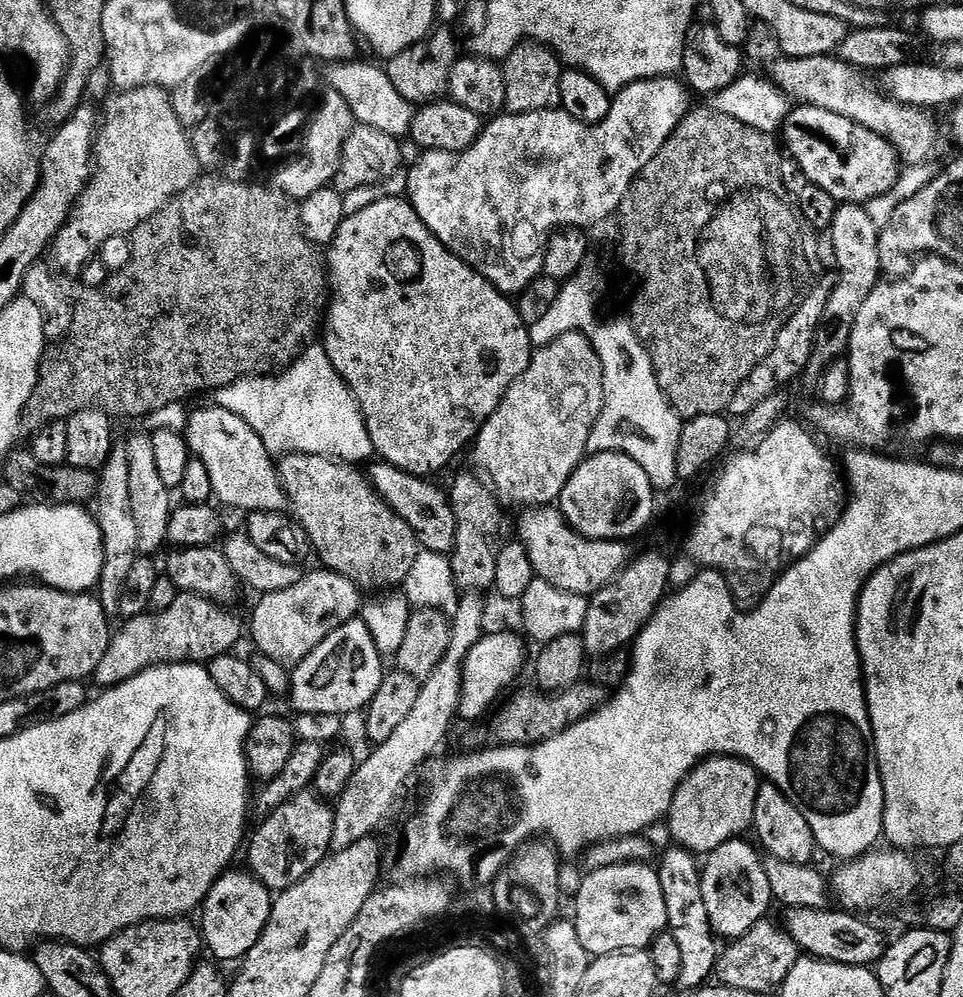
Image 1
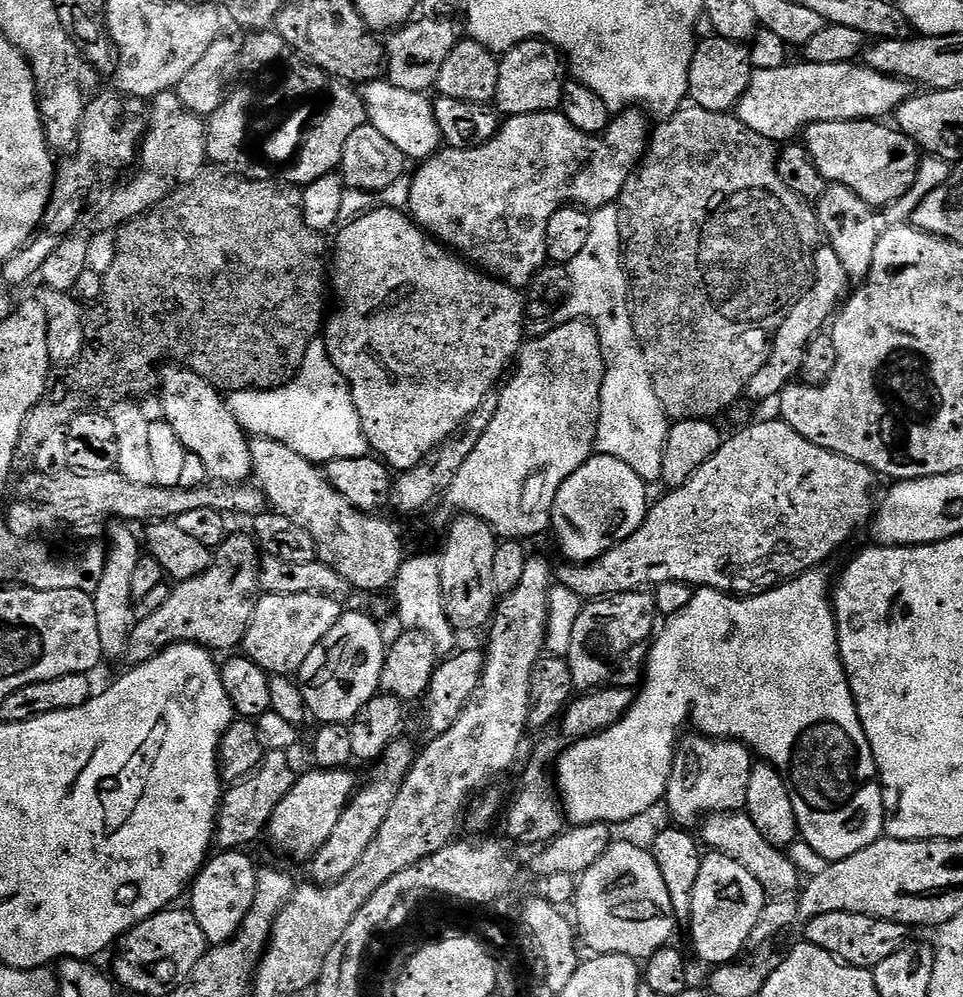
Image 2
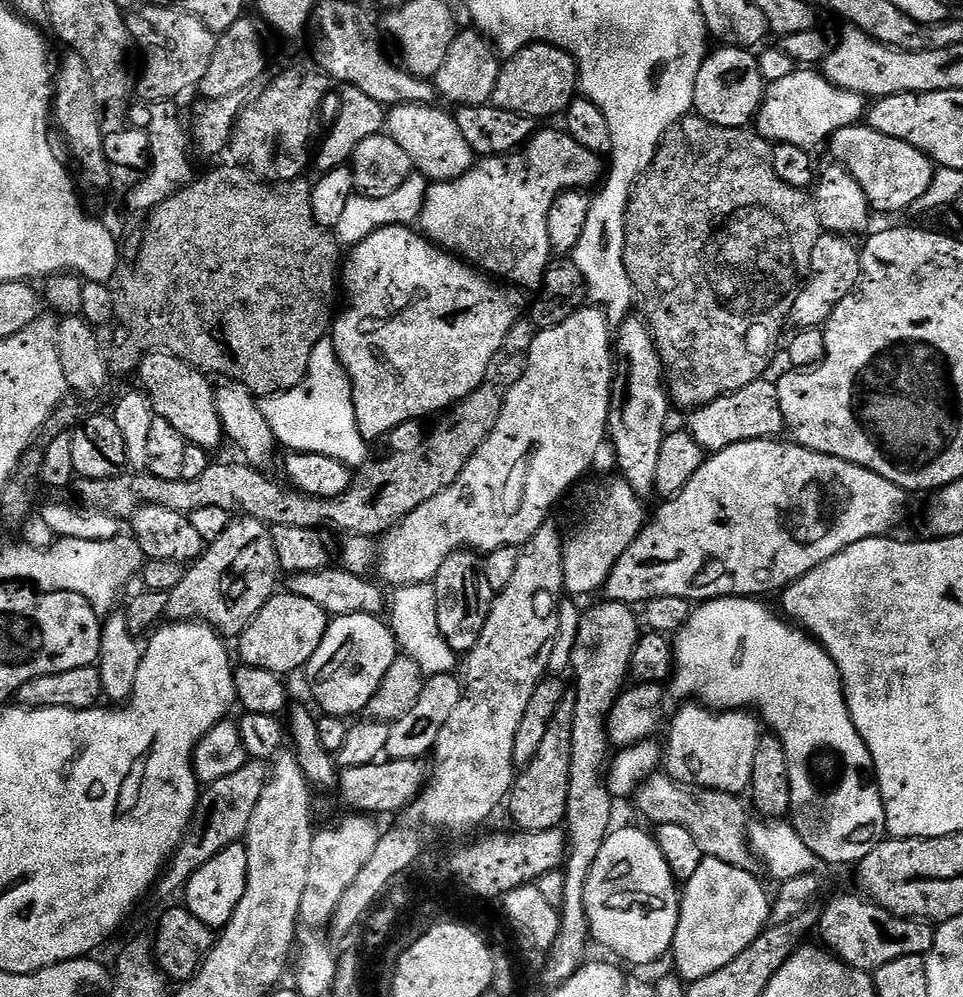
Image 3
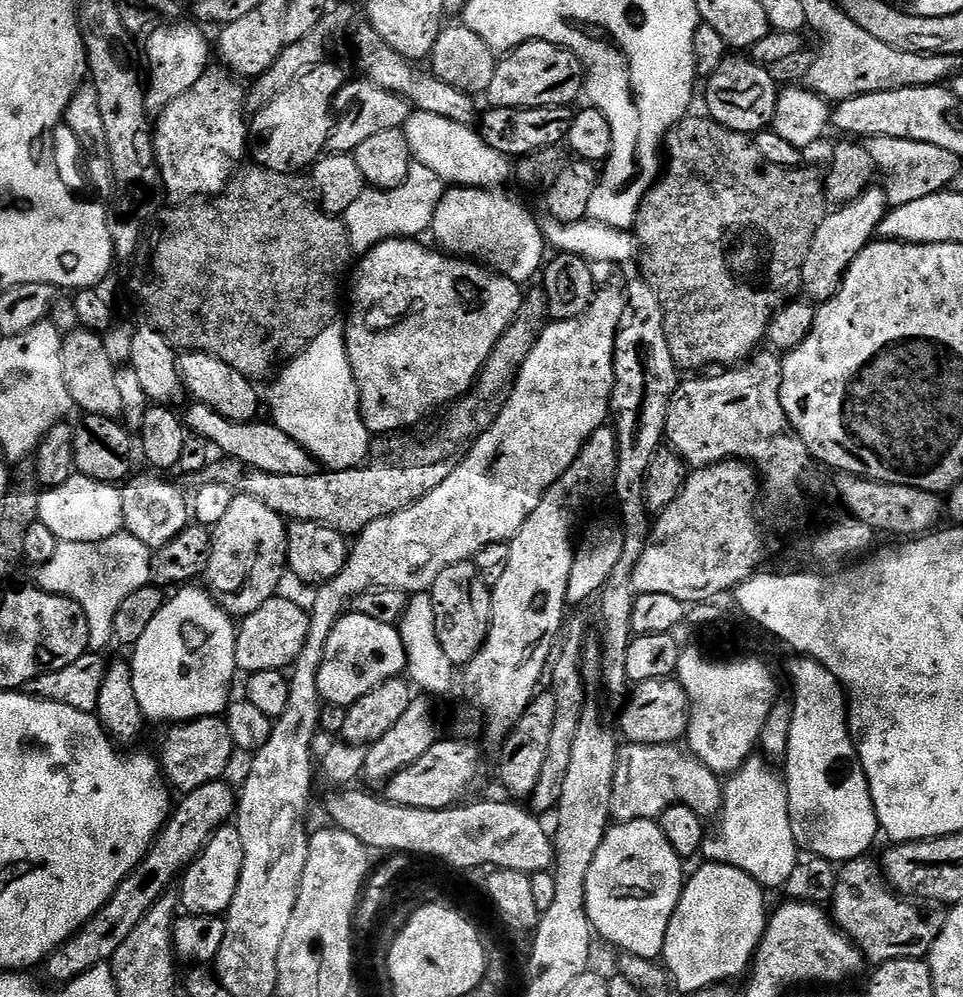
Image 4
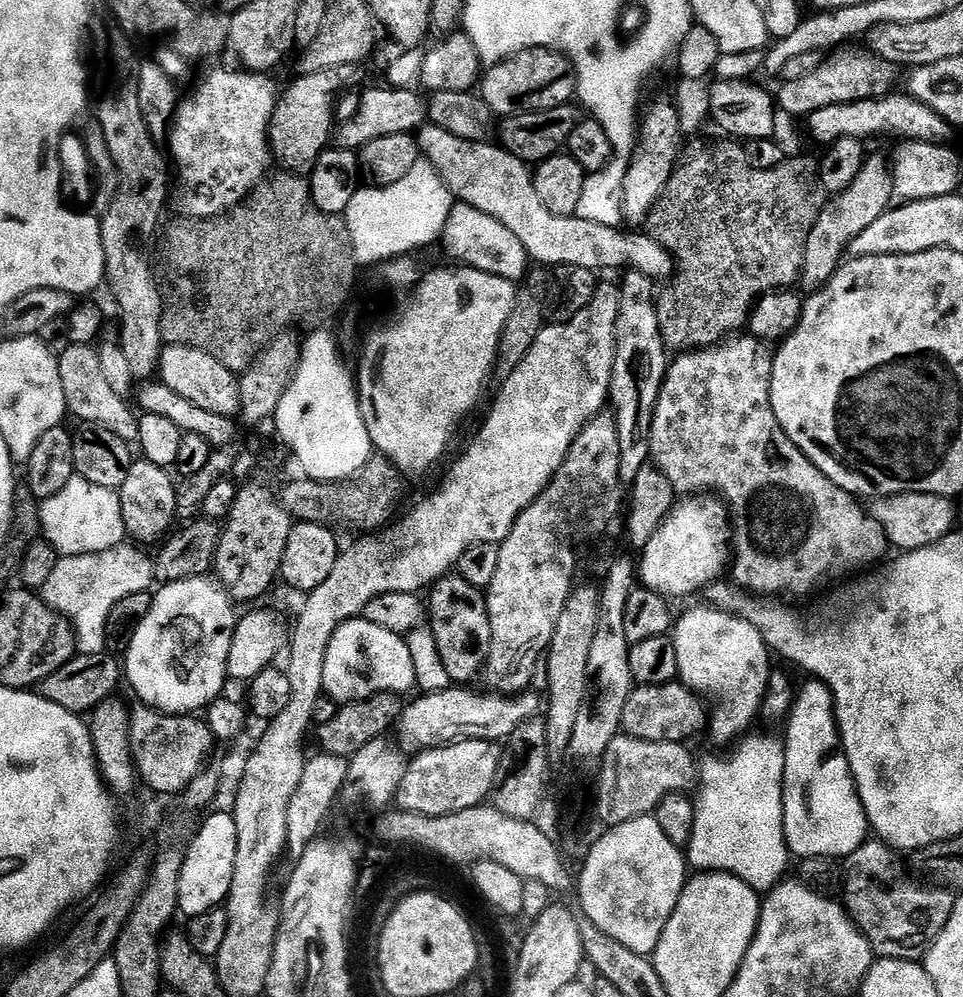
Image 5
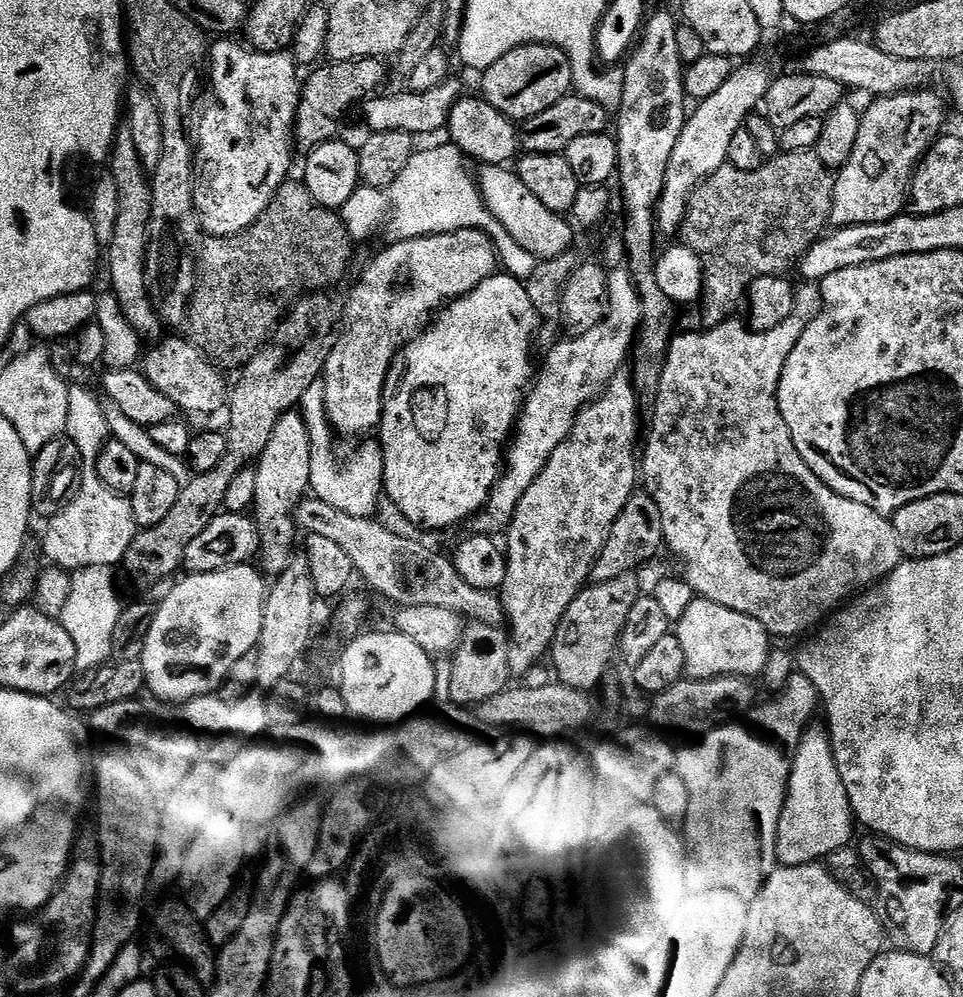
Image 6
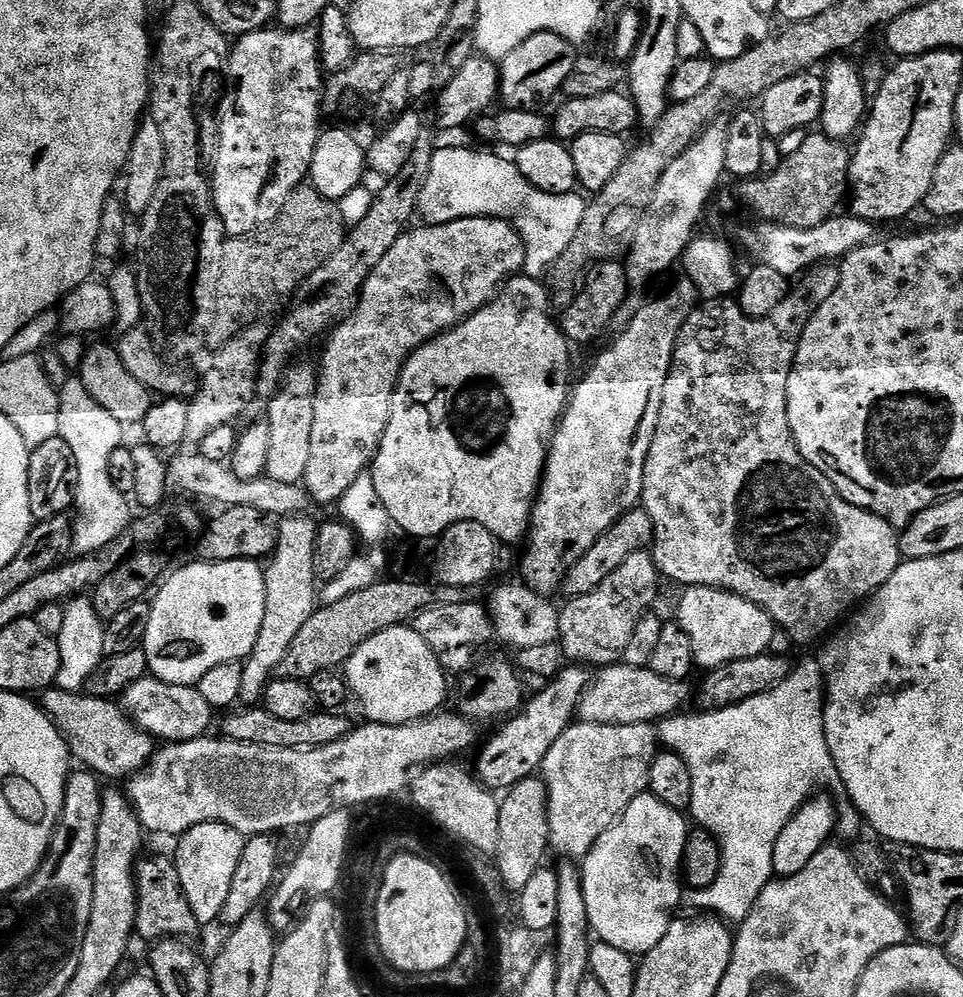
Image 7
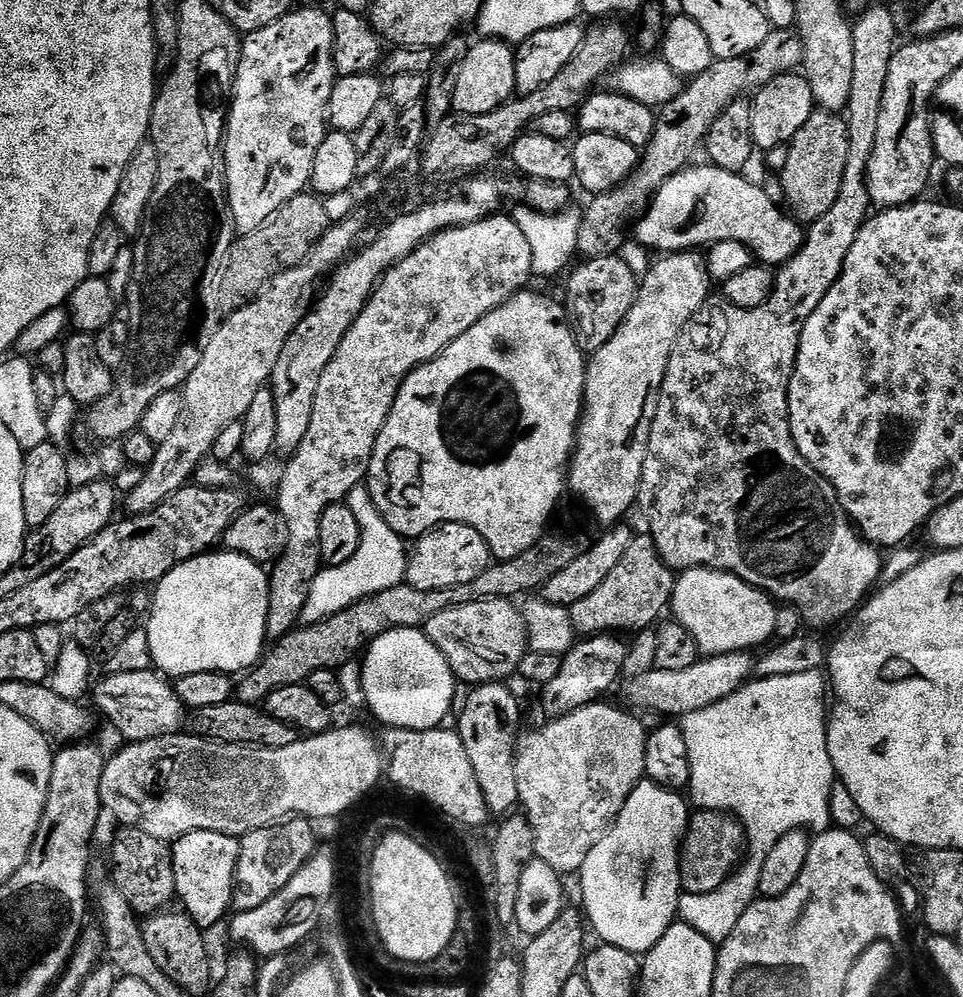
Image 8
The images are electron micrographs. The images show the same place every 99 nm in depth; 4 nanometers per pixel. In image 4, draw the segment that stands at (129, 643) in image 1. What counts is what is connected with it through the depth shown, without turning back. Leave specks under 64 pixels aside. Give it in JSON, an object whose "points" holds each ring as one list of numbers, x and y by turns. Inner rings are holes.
{"points":[[233,495,226,518,217,524,212,536,212,553,202,577,203,587,222,611,233,618,243,618,254,614,258,606,281,591,280,583,286,577,288,567,288,524,284,517,270,510,262,502,249,496]]}

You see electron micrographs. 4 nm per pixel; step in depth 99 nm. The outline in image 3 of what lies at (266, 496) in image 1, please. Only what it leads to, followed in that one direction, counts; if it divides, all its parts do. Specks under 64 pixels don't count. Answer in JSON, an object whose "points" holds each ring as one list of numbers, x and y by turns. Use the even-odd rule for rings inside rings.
{"points":[[159,350,147,353,141,359,138,371,153,413,166,418,166,422,170,422,170,426,174,426,174,430,178,430,178,434,182,434,189,444,215,450,220,443,225,443,226,437,218,414,214,384,211,384,213,381,205,373,177,356]]}

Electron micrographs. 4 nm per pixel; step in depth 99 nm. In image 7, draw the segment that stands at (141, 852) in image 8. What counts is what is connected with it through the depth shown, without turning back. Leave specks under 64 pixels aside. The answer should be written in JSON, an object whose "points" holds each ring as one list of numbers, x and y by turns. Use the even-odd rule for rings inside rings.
{"points":[[148,856,137,863,136,874,136,931,147,942,155,942,165,938,193,938,202,932,198,918,194,918,194,910,190,910,190,902,186,902,186,894,180,889,180,879,175,863,164,856]]}

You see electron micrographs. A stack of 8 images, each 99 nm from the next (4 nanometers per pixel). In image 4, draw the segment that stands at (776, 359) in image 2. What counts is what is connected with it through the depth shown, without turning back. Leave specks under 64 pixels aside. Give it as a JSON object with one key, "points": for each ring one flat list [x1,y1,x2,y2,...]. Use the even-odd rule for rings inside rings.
{"points":[[869,186,861,196,832,211,825,215,818,230,814,230,814,242,810,242,810,250,806,254,802,270,803,299,816,306,834,298,834,294,844,282,844,277,848,275,854,258,858,258,858,254,862,254,864,247,872,243,879,233,880,223,888,215,890,205,883,187]]}

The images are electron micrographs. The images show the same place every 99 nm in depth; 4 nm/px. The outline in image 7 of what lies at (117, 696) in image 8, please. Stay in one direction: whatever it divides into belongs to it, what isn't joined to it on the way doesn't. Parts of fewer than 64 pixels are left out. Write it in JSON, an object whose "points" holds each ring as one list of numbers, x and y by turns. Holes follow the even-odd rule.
{"points":[[149,674,143,680,135,680,124,689,118,703,133,722,160,742,199,740,209,735,214,709,206,702,196,686,191,684,167,684]]}

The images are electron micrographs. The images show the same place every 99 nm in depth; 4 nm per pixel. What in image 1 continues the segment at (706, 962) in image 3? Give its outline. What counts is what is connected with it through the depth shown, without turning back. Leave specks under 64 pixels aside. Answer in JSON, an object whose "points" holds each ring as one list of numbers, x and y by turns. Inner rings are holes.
{"points":[[737,838,718,846,702,864,702,898,706,898,706,914,710,914,710,926,719,937,733,940,750,930,760,920,765,919,769,906,773,905,770,878,766,878,764,860,755,847,747,844,747,839]]}

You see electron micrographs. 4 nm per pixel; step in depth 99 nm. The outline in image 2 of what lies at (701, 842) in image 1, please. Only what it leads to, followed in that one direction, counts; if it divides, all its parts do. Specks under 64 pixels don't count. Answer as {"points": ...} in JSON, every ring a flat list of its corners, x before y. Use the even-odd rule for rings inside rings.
{"points":[[703,734,691,735,685,735,677,743,666,793,666,805,676,819,673,821,680,826,695,825,701,818,721,812,741,811,747,802,747,790,754,765,753,753,747,744,739,740,721,740]]}

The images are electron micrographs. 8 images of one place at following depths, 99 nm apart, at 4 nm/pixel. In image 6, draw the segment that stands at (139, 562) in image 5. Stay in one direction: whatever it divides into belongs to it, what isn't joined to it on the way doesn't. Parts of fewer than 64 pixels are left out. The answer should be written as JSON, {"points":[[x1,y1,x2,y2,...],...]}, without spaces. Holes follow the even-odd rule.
{"points":[[106,565,80,568,71,573,68,597,59,621,66,634,70,634,70,642,74,642,77,669,95,670,107,665,108,659,114,655,112,635,114,626,118,624,122,603,120,604,120,596,116,593,116,580,112,573,113,569]]}

